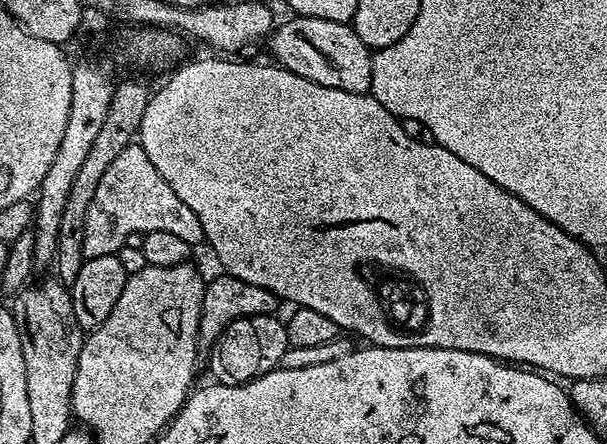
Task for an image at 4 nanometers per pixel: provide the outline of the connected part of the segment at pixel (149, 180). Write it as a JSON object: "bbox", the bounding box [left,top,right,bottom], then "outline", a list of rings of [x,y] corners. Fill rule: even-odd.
{"bbox":[82,142,206,260],"outline":[[[135,142],[116,154],[116,162],[104,170],[104,178],[100,178],[100,186],[96,186],[96,194],[92,197],[92,206],[88,206],[88,218],[84,222],[82,255],[91,260],[121,253],[130,234],[152,230],[168,230],[168,234],[176,234],[192,246],[201,245],[206,238],[200,218],[192,214],[192,206],[187,206],[177,196],[176,190],[164,182],[164,174],[152,166],[141,143]]]}

